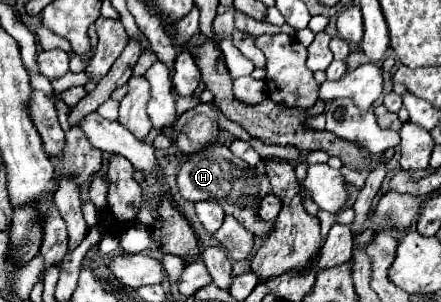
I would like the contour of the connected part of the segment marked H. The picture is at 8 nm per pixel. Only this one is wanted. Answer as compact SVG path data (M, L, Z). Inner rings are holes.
M207 146L205 150L193 154L179 170L177 174L179 192L185 200L199 202L199 200L213 200L223 206L225 214L235 216L249 232L255 234L255 238L267 236L273 230L271 222L265 222L263 218L257 218L257 204L261 204L261 198L271 192L269 178L265 176L265 170L261 164L249 166L241 158L235 158L227 146Z

